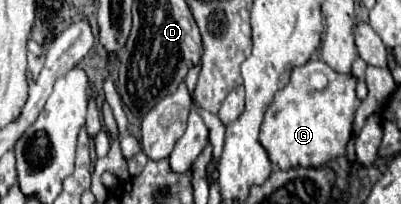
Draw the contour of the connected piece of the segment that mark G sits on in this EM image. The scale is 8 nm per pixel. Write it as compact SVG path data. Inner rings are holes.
M312 58L304 66L292 70L290 82L276 92L260 128L260 142L266 148L270 162L280 170L288 170L296 166L322 166L334 158L346 156L354 114L360 106L356 84L358 78L354 74L336 74L336 70L320 58ZM312 72L322 72L328 78L324 90L314 90L310 86Z

